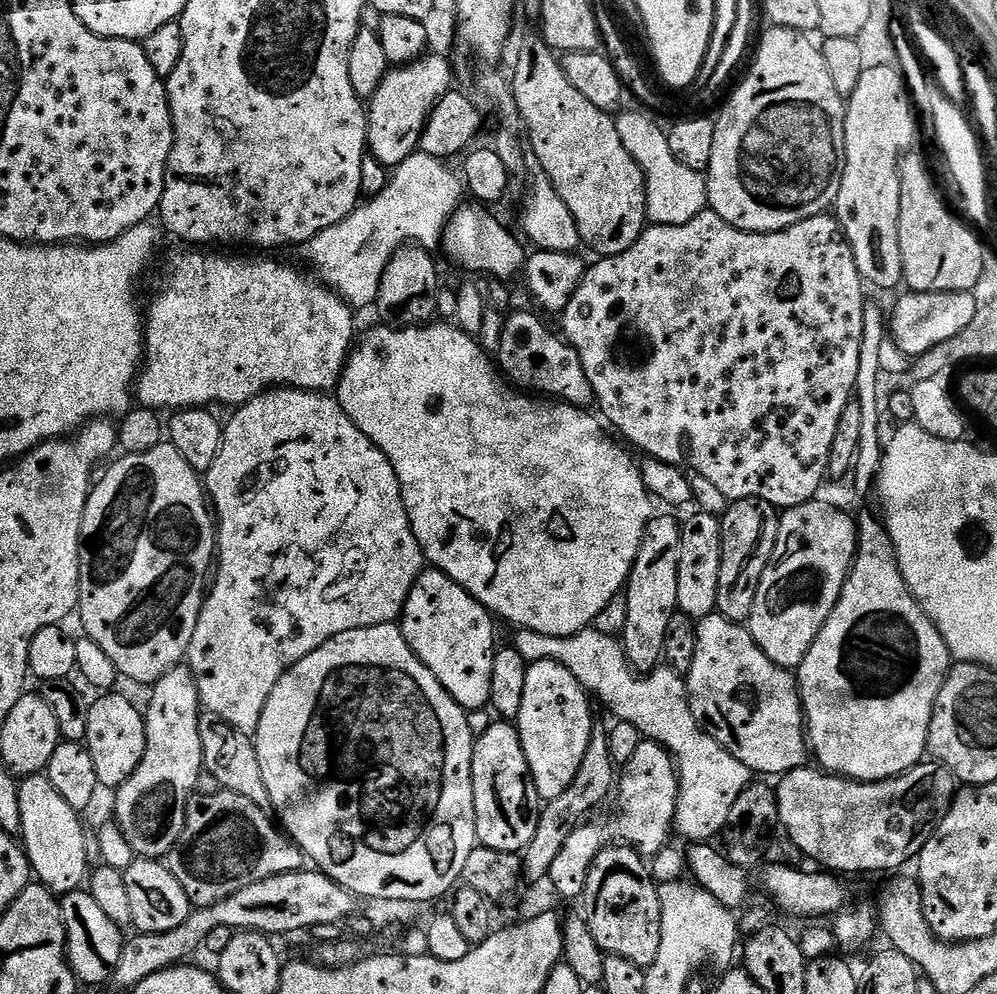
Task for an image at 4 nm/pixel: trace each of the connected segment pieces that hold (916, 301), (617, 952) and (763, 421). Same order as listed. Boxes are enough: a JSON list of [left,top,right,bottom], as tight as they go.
[[890,291,978,358],[582,846,662,969],[562,210,866,510]]

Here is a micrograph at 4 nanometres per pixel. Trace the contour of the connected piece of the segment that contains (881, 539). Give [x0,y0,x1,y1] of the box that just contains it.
[798,517,954,781]

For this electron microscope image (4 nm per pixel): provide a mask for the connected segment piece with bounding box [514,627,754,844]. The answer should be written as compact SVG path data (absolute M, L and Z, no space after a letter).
M593 627L573 636L551 636L527 630L515 634L514 646L529 664L553 660L566 666L566 670L578 678L585 692L595 699L597 696L613 712L616 720L638 726L643 739L653 740L672 755L676 779L680 782L673 820L673 831L677 837L680 835L692 844L707 843L723 831L730 818L730 810L734 810L734 802L738 802L738 794L753 783L754 774L738 762L728 748L710 738L710 734L701 732L690 710L688 686L681 673L667 666L657 666L647 675L637 674L626 658L623 643L615 636L597 632Z

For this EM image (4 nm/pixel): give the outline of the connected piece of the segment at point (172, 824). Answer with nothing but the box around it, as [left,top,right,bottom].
[114,666,204,860]

